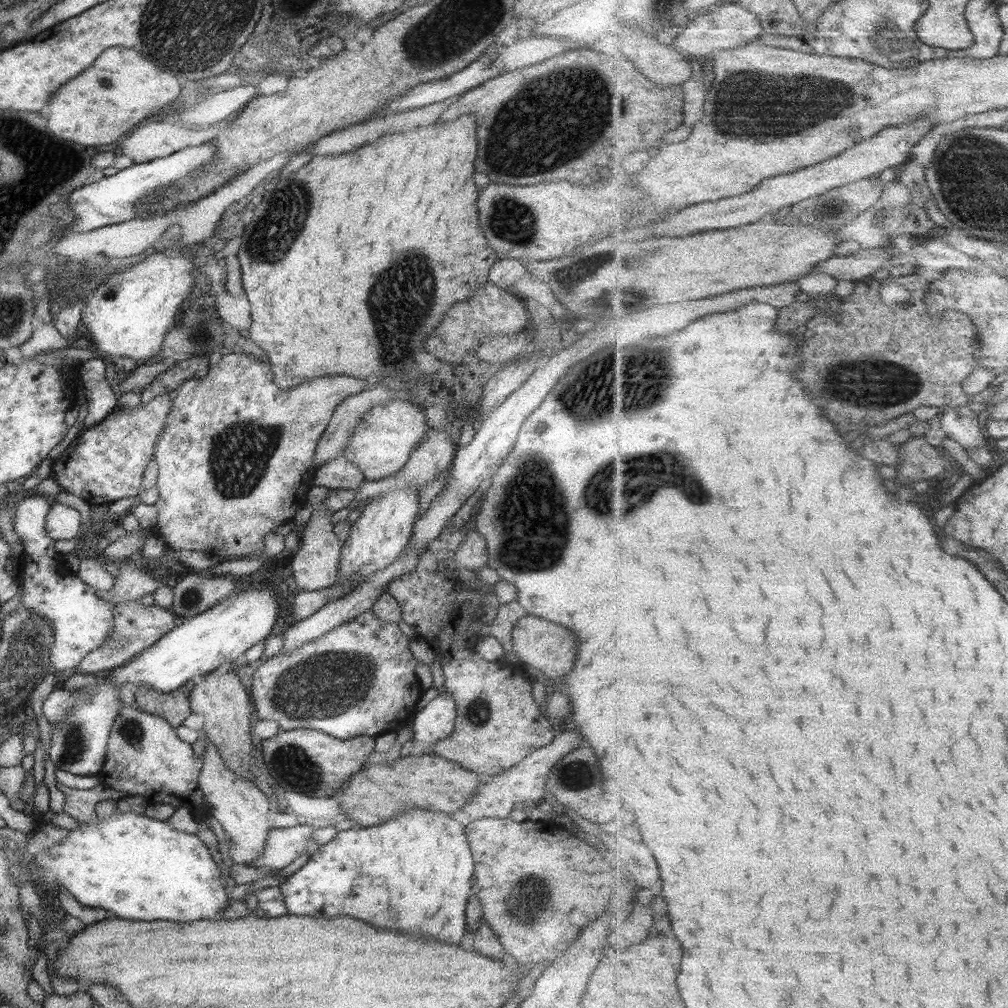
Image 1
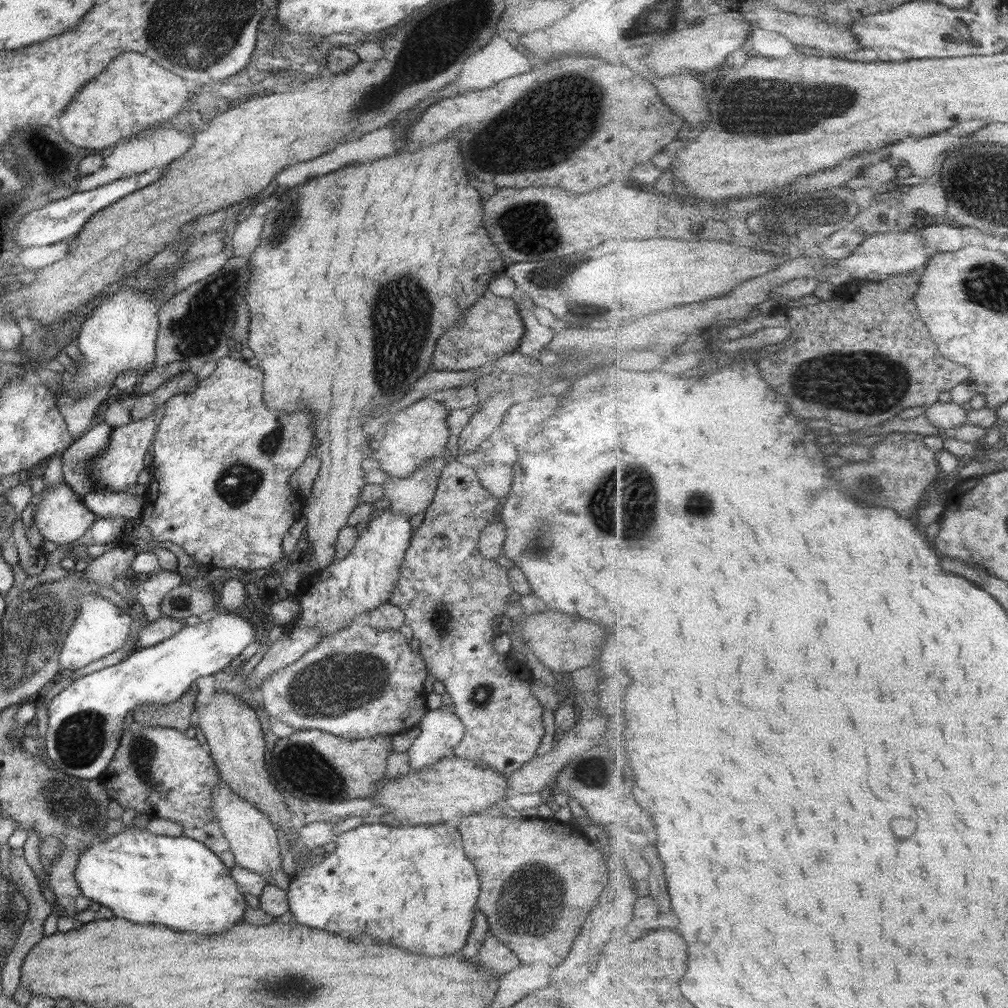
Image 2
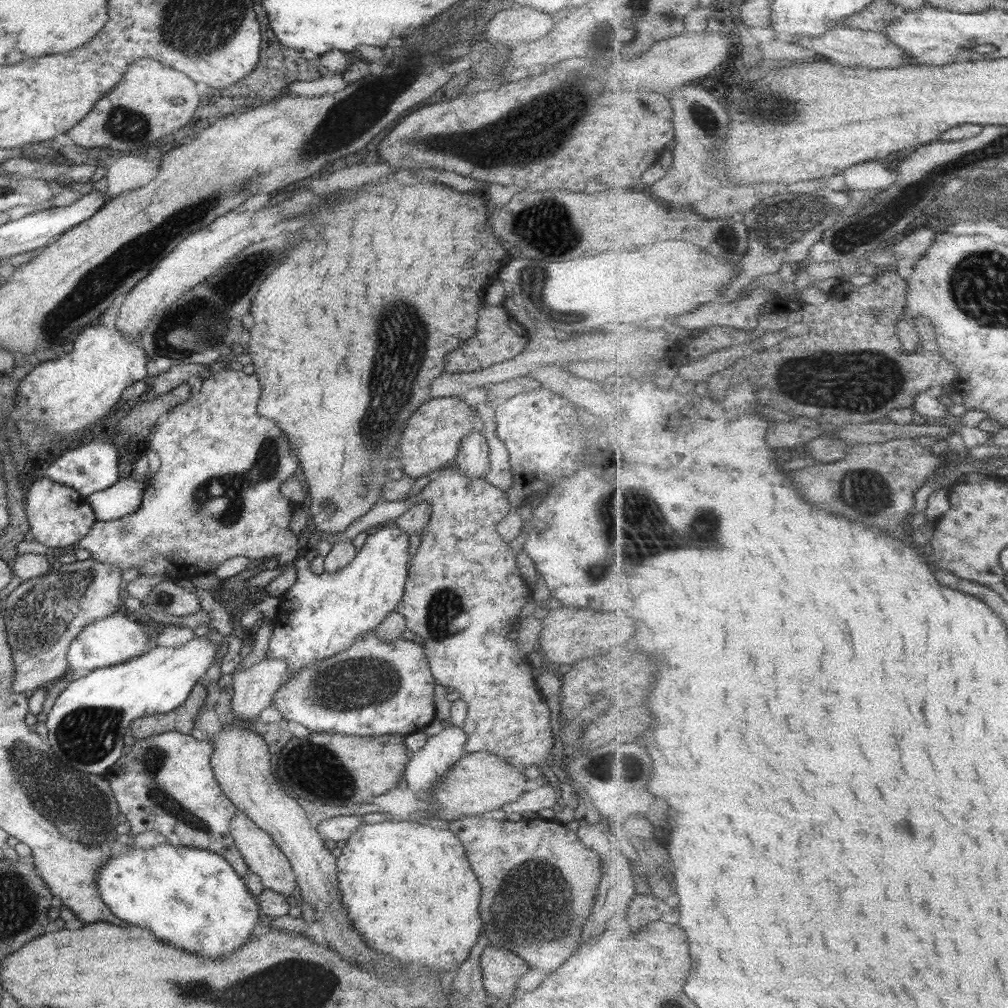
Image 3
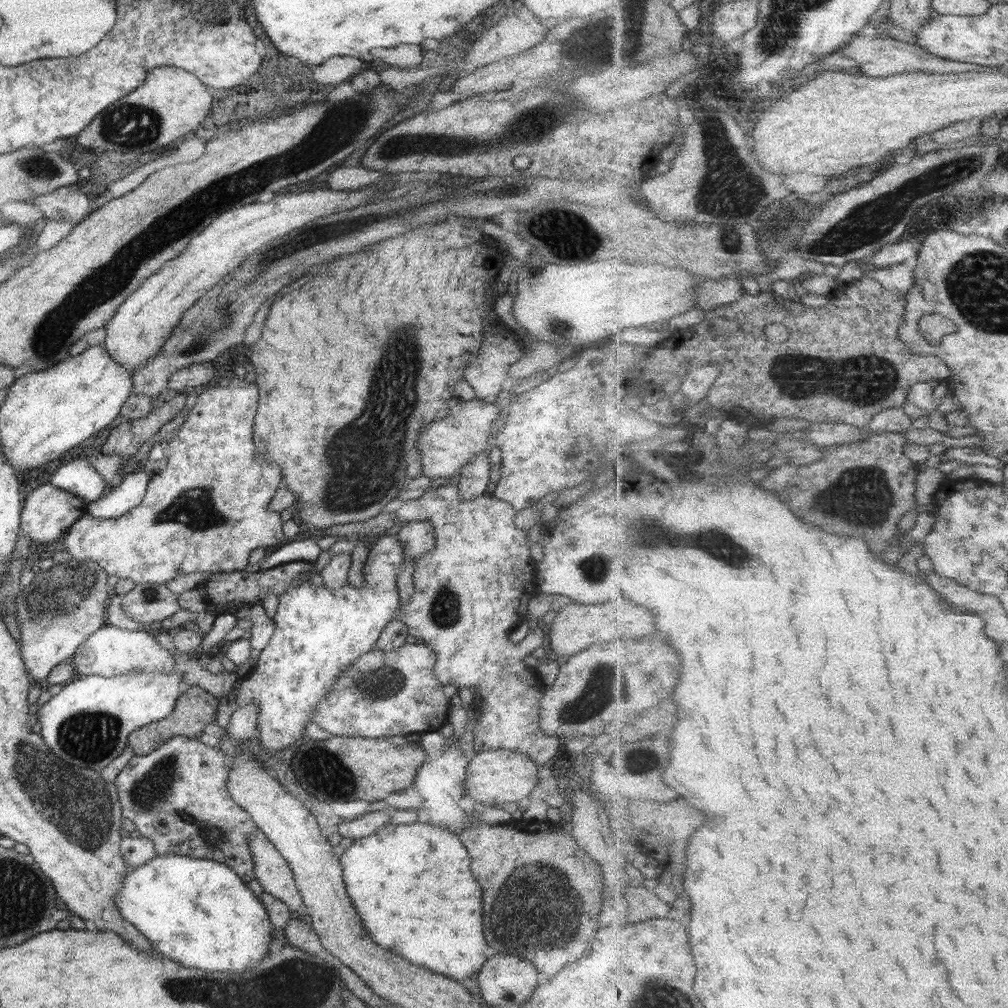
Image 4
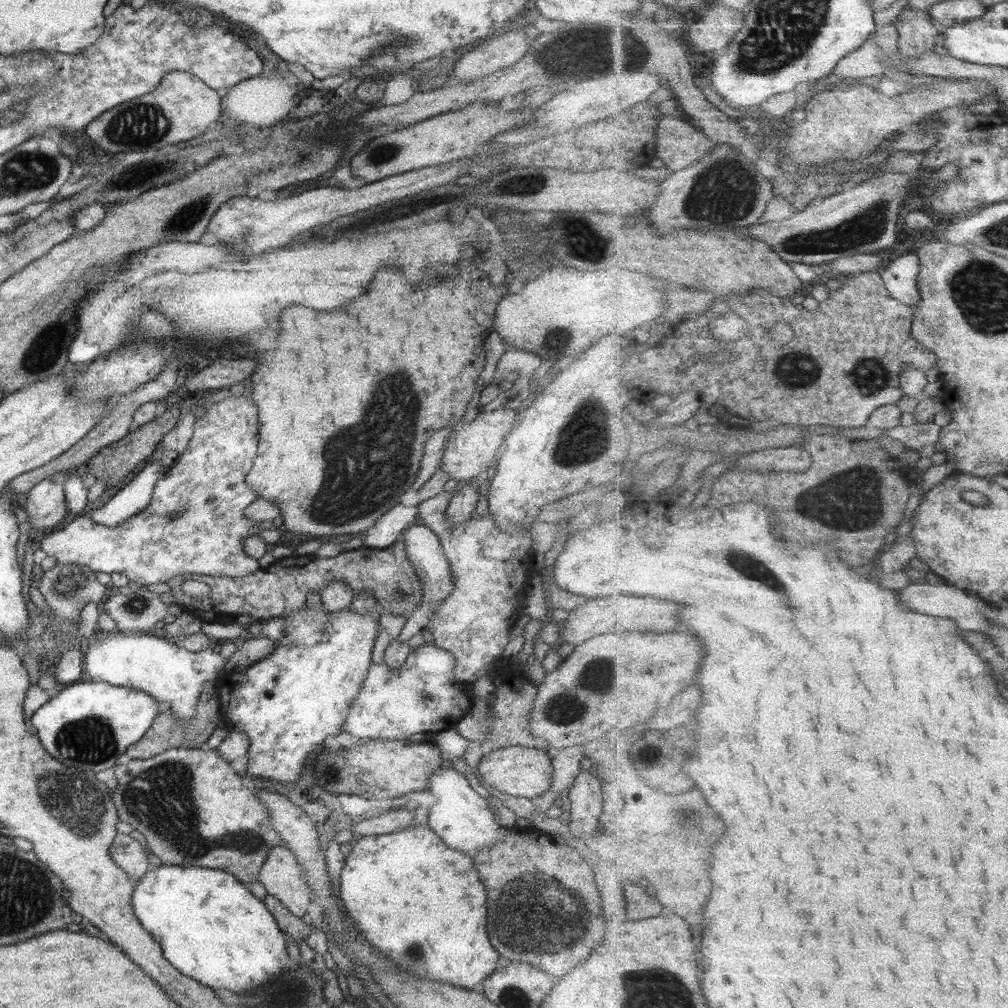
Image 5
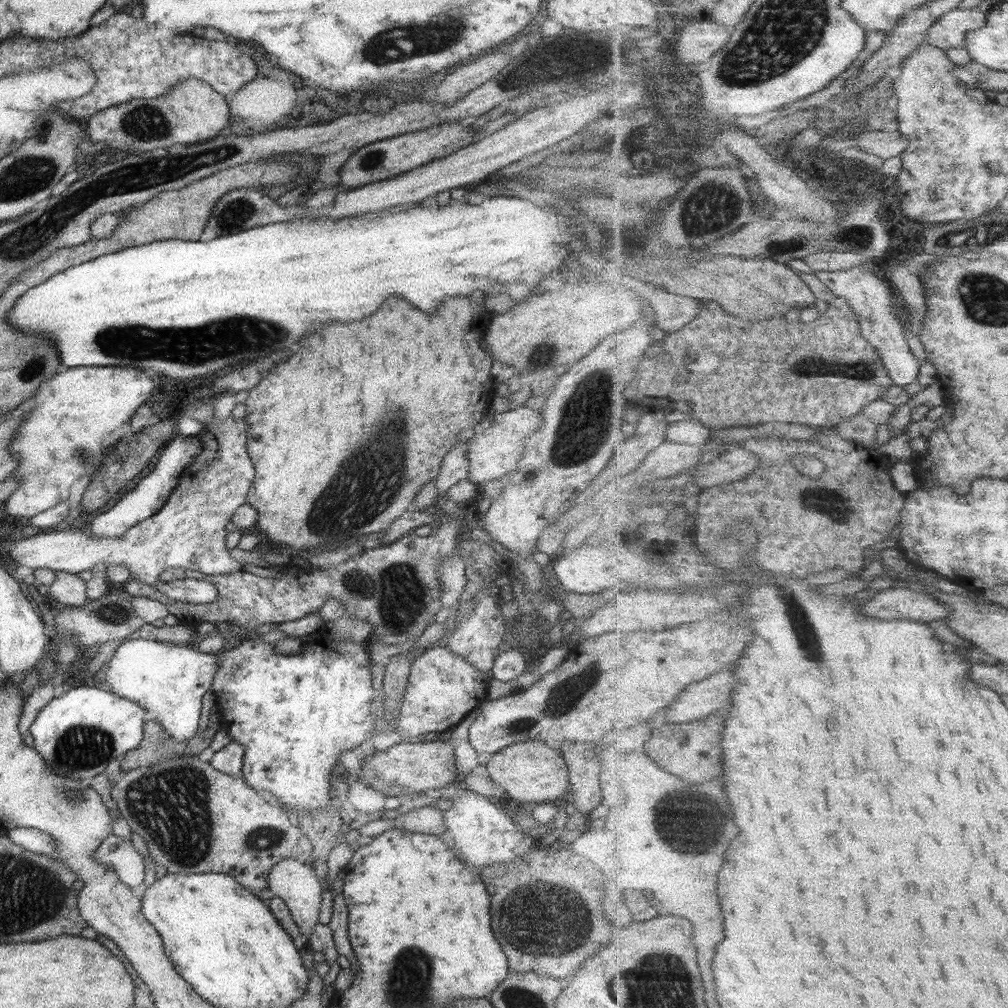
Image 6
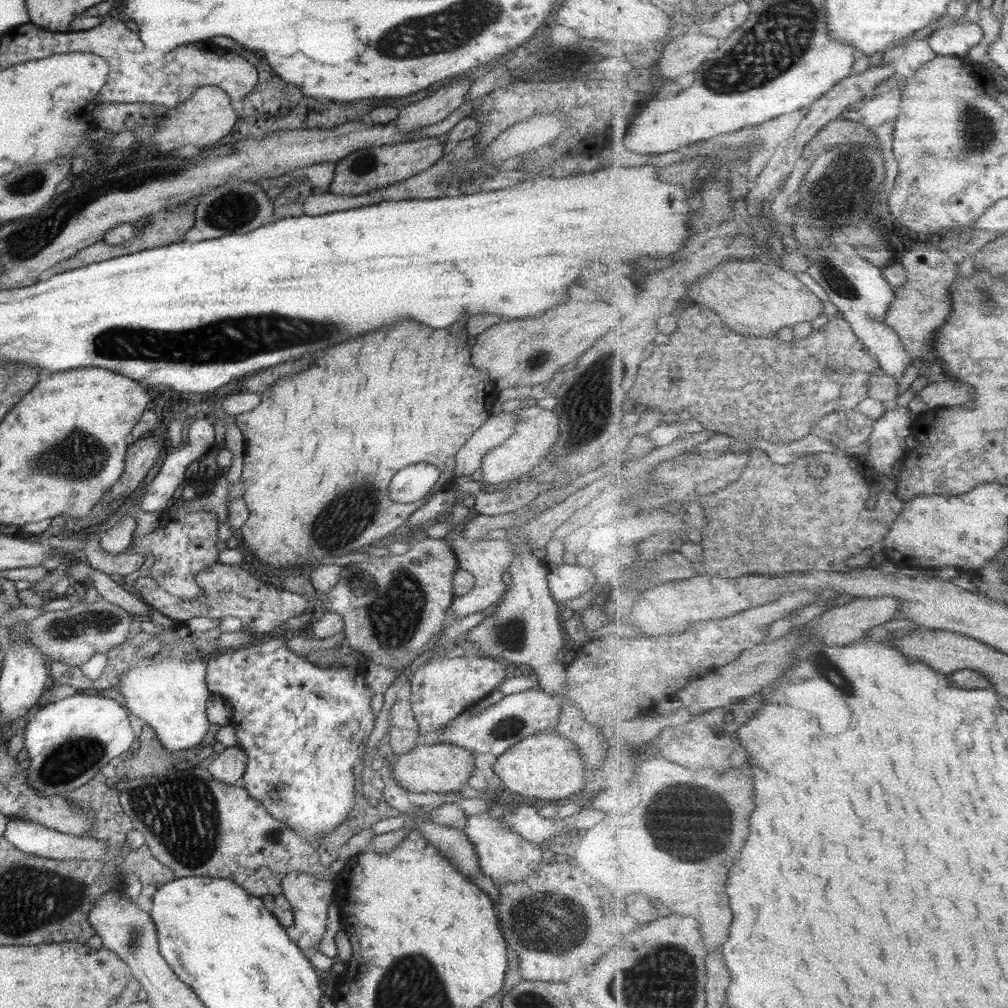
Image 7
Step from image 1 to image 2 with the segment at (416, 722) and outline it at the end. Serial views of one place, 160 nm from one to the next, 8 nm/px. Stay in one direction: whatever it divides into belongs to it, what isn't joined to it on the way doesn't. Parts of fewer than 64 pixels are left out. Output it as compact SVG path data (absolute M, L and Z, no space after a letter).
M443 707L433 711L427 709L417 727L421 733L406 750L410 770L431 766L453 754L454 748L464 737L461 721L455 713Z

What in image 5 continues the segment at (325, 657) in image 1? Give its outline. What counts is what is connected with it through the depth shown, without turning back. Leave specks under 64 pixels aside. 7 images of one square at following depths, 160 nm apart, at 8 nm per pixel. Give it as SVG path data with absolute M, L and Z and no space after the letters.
M424 644L411 649L405 662L397 670L392 670L383 662L372 664L360 691L351 703L342 731L359 738L403 740L417 732L437 733L453 729L465 715L469 714L472 705L472 694L467 691L466 683L454 679L454 664L454 656L450 652L433 644Z

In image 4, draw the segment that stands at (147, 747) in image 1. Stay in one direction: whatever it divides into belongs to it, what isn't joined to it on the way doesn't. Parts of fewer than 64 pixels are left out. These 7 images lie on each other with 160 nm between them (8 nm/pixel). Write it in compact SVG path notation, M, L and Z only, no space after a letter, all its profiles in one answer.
M174 736L159 748L152 750L145 755L133 755L127 762L127 765L121 769L120 773L115 777L113 784L117 790L118 803L120 804L120 815L131 820L135 830L139 832L141 837L148 838L154 846L156 856L165 854L173 854L175 856L189 856L191 858L199 858L203 860L214 860L228 866L244 883L254 879L254 864L249 850L248 834L252 834L254 830L258 830L253 819L238 804L235 804L227 792L228 767L223 764L225 762L225 754L216 747L208 747L197 738L185 738L184 736Z

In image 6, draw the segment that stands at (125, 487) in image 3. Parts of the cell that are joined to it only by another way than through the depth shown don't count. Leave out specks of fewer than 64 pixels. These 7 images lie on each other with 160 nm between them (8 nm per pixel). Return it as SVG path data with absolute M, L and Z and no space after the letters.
M201 432L193 436L173 435L165 443L163 452L153 471L140 480L133 490L119 499L110 510L95 516L90 523L89 534L93 535L95 539L119 539L129 528L156 514L169 499L183 470L194 461L198 454L201 454L203 449Z

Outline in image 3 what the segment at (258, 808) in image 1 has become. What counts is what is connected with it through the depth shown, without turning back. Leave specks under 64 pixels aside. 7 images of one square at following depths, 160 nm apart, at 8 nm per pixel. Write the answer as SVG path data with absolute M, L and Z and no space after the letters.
M236 810L229 823L230 835L235 848L240 852L249 872L259 877L263 888L272 890L281 896L290 896L296 885L296 878L285 855L275 846L271 837L257 828L242 812Z

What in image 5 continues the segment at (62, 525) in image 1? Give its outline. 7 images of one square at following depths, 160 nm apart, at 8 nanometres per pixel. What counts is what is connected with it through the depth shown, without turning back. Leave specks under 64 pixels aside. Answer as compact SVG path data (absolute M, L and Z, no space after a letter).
M62 472L57 475L47 476L47 479L39 481L35 486L31 486L31 490L27 493L25 498L25 512L32 525L31 531L45 530L50 531L59 527L59 522L66 516L67 511L63 508L64 492L63 485L65 485L65 475L69 472Z

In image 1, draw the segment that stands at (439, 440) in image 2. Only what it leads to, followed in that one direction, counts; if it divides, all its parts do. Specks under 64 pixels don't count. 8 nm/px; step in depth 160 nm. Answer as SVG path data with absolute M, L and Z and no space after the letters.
M393 398L385 404L374 406L363 415L353 436L339 455L345 457L353 452L353 458L350 457L349 462L355 465L357 472L363 474L367 482L377 481L401 471L410 452L419 446L430 429L419 405L407 399Z

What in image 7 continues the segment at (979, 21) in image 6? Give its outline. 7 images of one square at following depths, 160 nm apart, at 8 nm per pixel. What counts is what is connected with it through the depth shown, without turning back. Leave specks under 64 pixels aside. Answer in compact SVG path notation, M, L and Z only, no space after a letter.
M957 22L948 28L935 30L926 39L937 55L963 58L983 40L983 30L977 23Z

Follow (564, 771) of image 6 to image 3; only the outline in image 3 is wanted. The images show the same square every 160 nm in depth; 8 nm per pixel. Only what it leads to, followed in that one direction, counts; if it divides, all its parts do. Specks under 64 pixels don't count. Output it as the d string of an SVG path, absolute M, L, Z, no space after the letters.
M483 751L466 753L462 755L462 758L453 765L451 770L448 770L446 774L438 778L438 782L434 788L432 788L432 804L431 813L438 819L443 819L448 822L458 819L459 817L469 815L486 815L491 810L497 810L503 804L509 804L509 802L515 802L523 791L525 790L526 777L521 773L521 769L518 769L510 764L505 763L503 758L499 758L495 753L487 753Z

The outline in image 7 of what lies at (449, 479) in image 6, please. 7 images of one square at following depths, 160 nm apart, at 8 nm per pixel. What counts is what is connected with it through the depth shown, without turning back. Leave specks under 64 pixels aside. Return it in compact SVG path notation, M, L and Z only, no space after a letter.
M518 408L502 412L488 419L465 441L457 451L453 478L470 476L479 469L483 456L492 448L505 442L516 423Z

